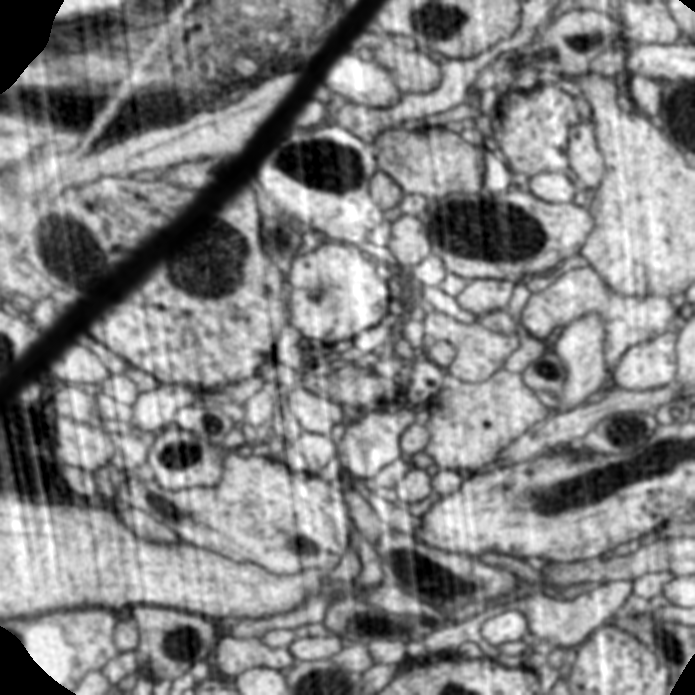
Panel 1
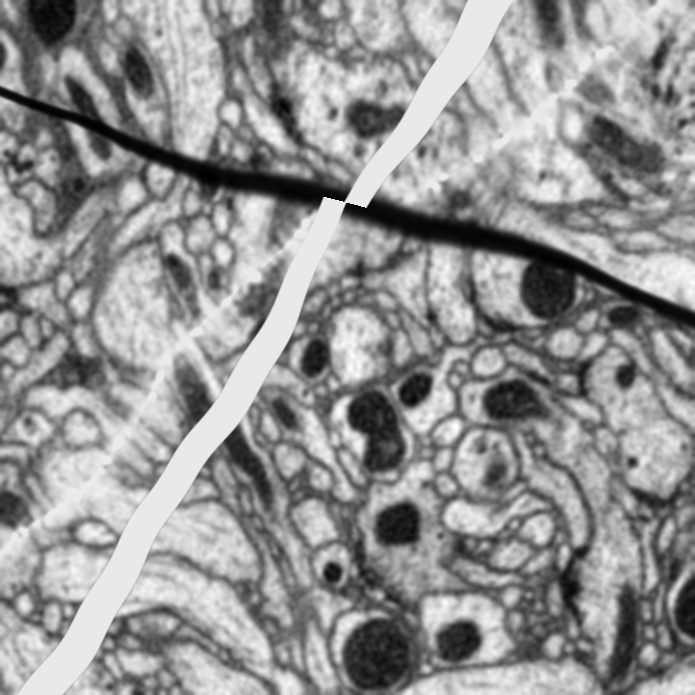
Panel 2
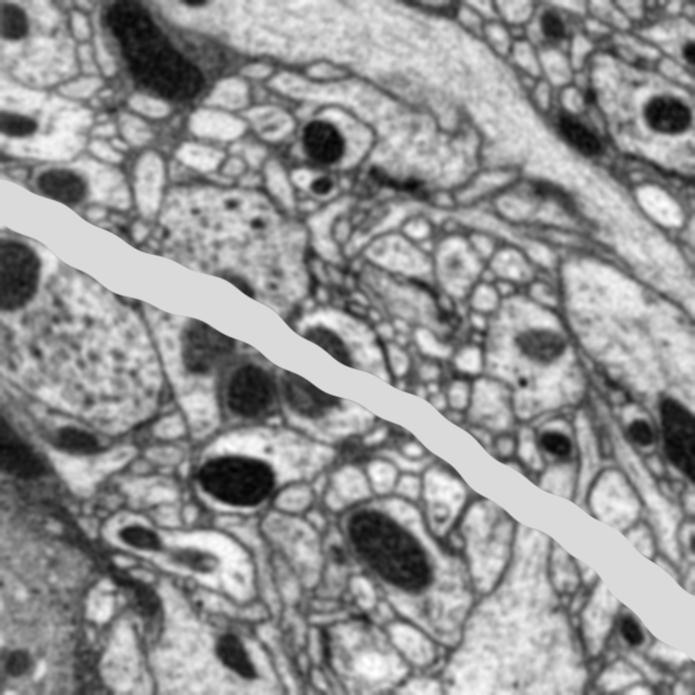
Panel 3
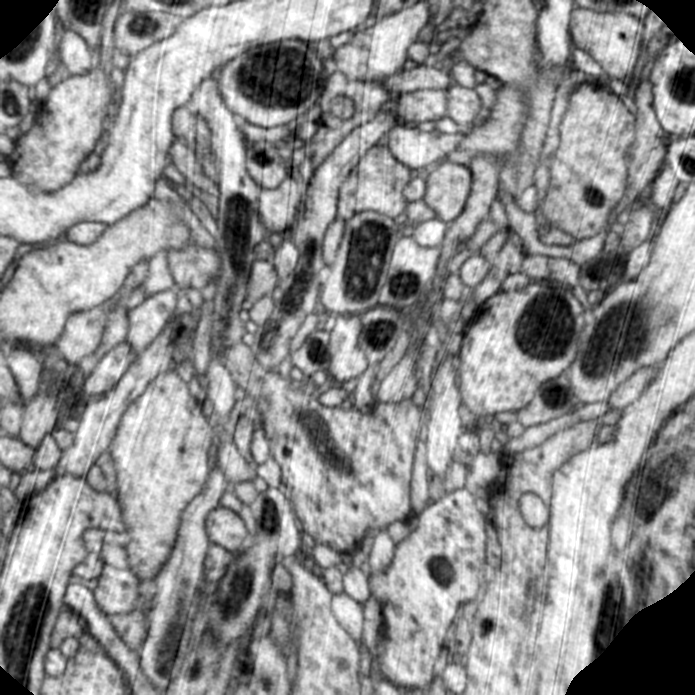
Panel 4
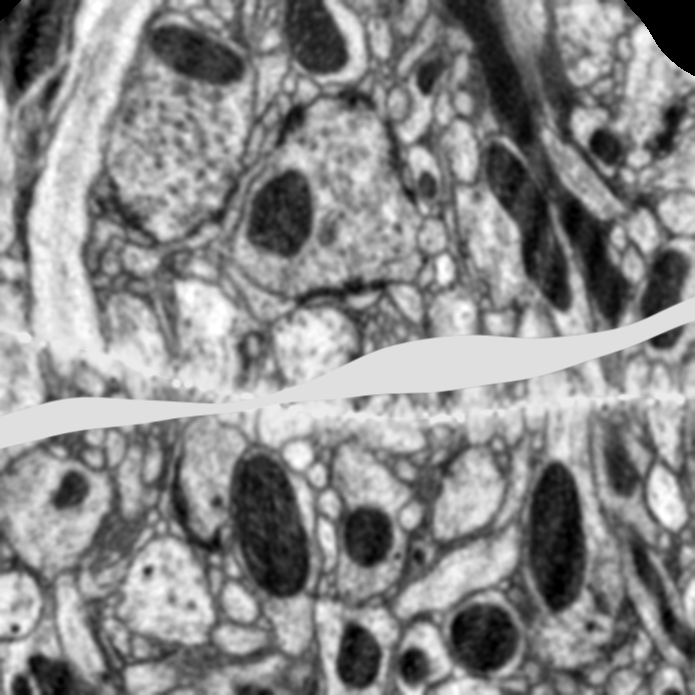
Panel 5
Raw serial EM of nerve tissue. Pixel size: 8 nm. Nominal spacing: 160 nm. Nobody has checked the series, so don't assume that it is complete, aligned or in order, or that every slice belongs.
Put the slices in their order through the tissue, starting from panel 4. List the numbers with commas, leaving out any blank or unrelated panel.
4, 2, 5, 1, 3

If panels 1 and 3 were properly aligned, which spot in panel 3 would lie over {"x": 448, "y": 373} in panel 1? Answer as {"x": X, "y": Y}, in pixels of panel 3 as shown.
{"x": 479, "y": 375}

